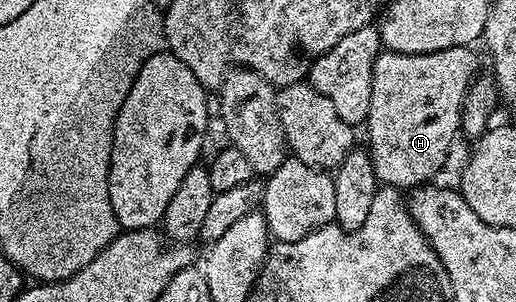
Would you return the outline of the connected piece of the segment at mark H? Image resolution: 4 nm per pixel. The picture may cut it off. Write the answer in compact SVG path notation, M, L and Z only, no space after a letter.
M460 44L419 54L383 50L377 55L371 78L367 151L375 166L375 175L382 185L398 190L412 190L430 183L434 179L433 175L444 166L445 159L453 148L453 139L459 136L461 111L465 108L469 85L478 75L477 56L473 50L472 47Z

